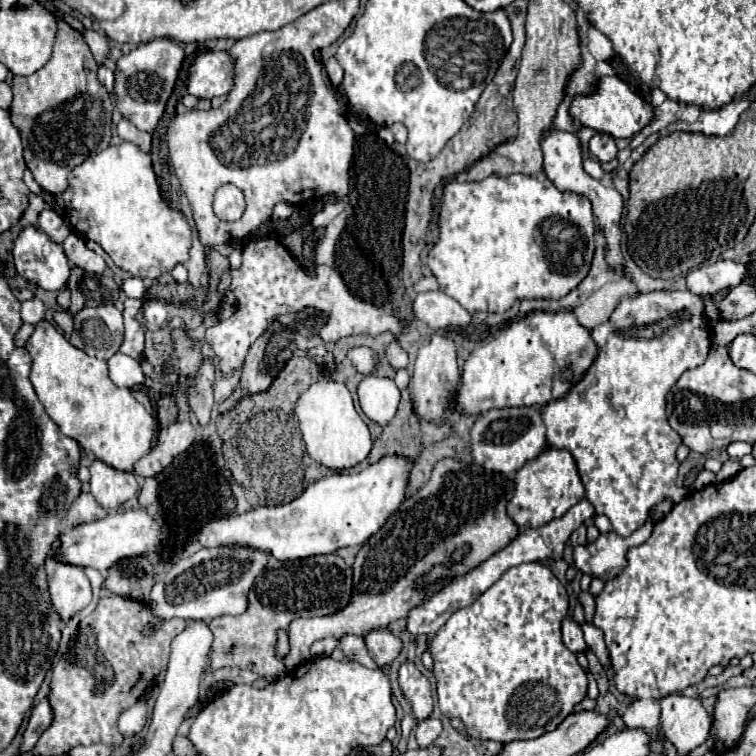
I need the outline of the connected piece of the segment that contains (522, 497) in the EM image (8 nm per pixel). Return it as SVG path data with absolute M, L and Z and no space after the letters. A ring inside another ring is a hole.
M548 447L538 459L526 463L516 473L516 489L512 501L508 503L508 515L522 529L540 527L552 519L562 517L582 497L584 497L584 485L580 481L574 457L568 453L568 449Z

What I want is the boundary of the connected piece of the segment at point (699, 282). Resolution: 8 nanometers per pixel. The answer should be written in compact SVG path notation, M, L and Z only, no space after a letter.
M716 261L708 267L692 269L686 275L686 287L688 291L696 295L716 295L728 287L736 287L746 277L746 265L736 261Z

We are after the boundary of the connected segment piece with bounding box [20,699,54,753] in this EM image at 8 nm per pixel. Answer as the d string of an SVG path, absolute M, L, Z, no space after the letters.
M42 699L34 709L32 709L32 715L30 715L30 721L28 721L28 727L26 727L26 733L24 733L24 743L20 747L20 753L24 751L30 751L38 737L42 735L44 729L48 729L48 725L52 723L52 707L48 703L48 699Z

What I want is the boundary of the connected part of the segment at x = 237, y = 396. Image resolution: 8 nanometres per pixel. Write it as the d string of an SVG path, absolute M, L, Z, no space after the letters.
M266 331L248 351L248 357L244 361L244 367L242 367L242 377L240 377L240 383L236 385L234 393L218 407L220 413L224 411L230 411L240 399L248 397L248 395L254 395L254 393L262 393L270 387L270 383L274 381L274 377L266 371L262 371L262 357L264 357L264 349L266 349L266 343L270 339L270 331Z

